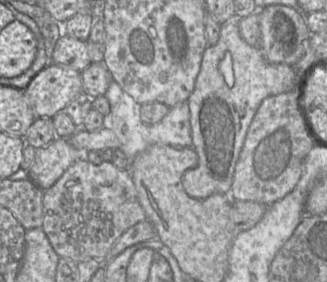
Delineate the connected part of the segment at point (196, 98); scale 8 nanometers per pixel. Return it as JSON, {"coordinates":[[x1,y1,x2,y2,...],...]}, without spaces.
{"coordinates":[[232,16,221,25,218,42,214,46,208,46,203,54,194,90,188,98,192,147,198,155,198,163,196,167,183,173,182,185,185,192,193,198,204,199,213,194,229,195,235,165,245,136,262,101,268,96,290,91,297,82,298,71,296,67,281,63,269,63,258,47,248,44,241,37,239,32,240,19]]}

